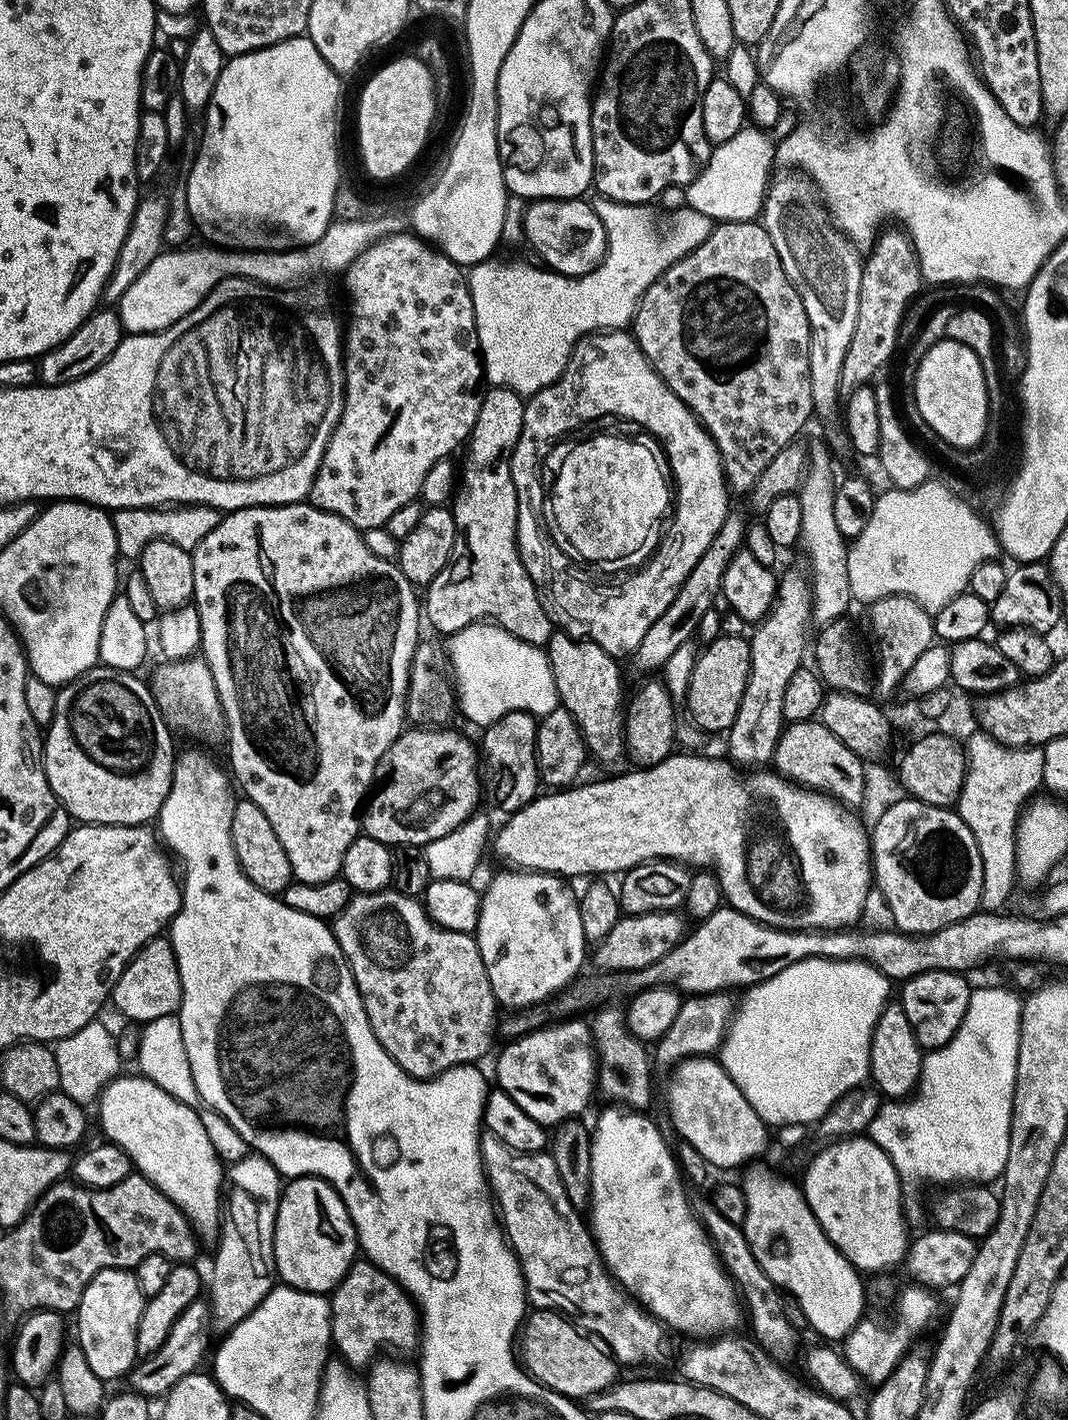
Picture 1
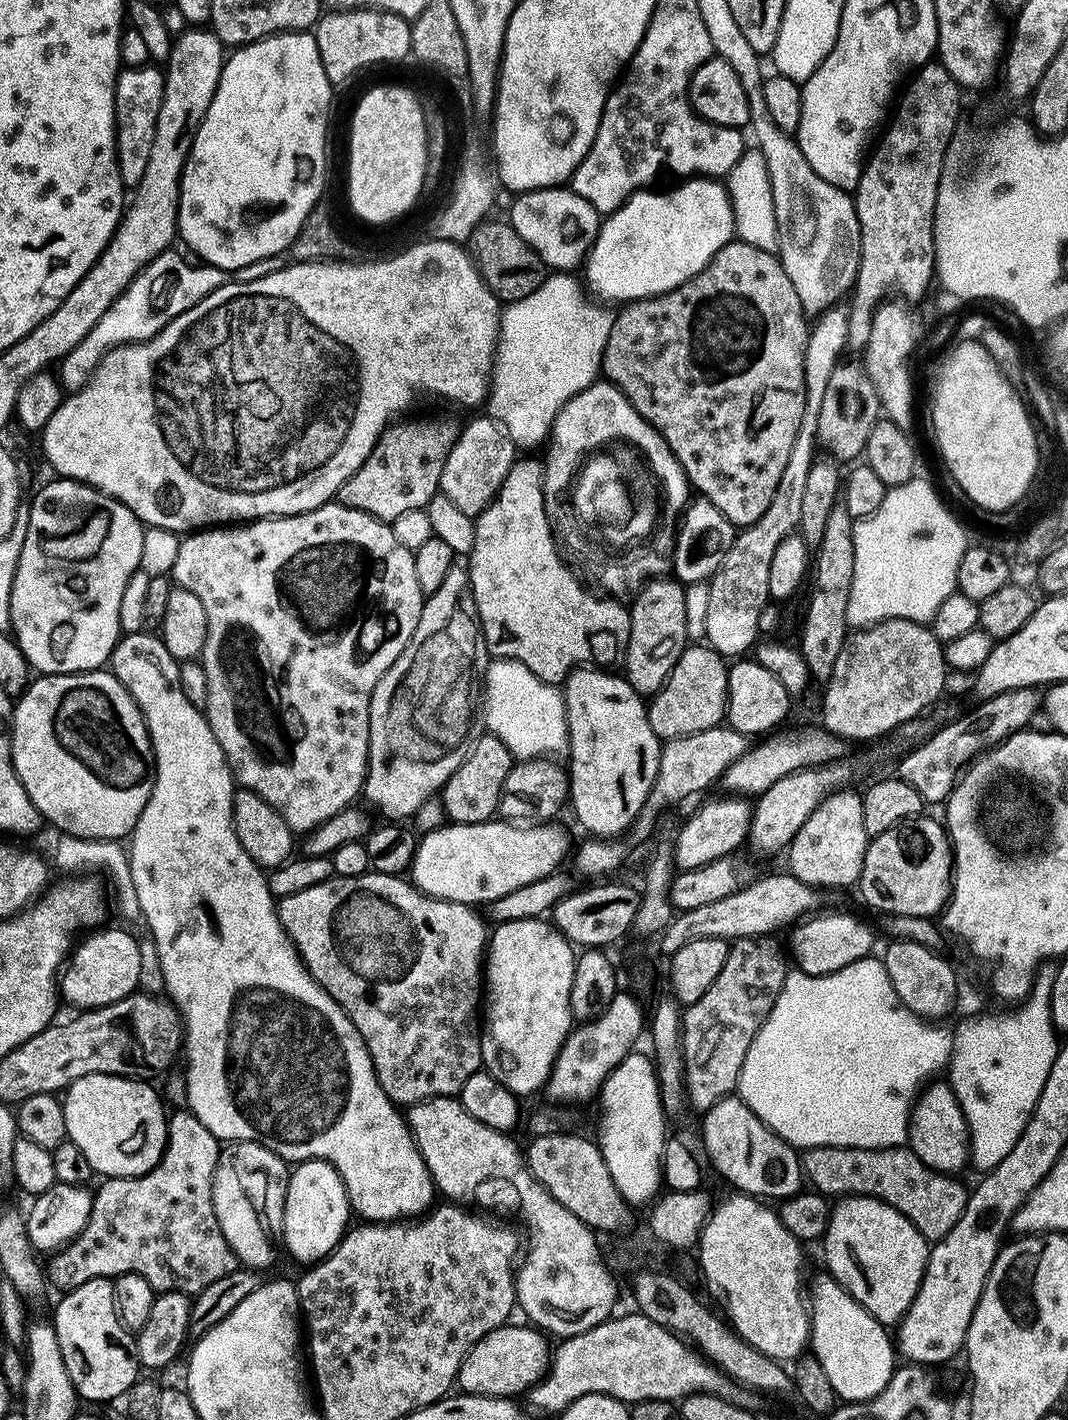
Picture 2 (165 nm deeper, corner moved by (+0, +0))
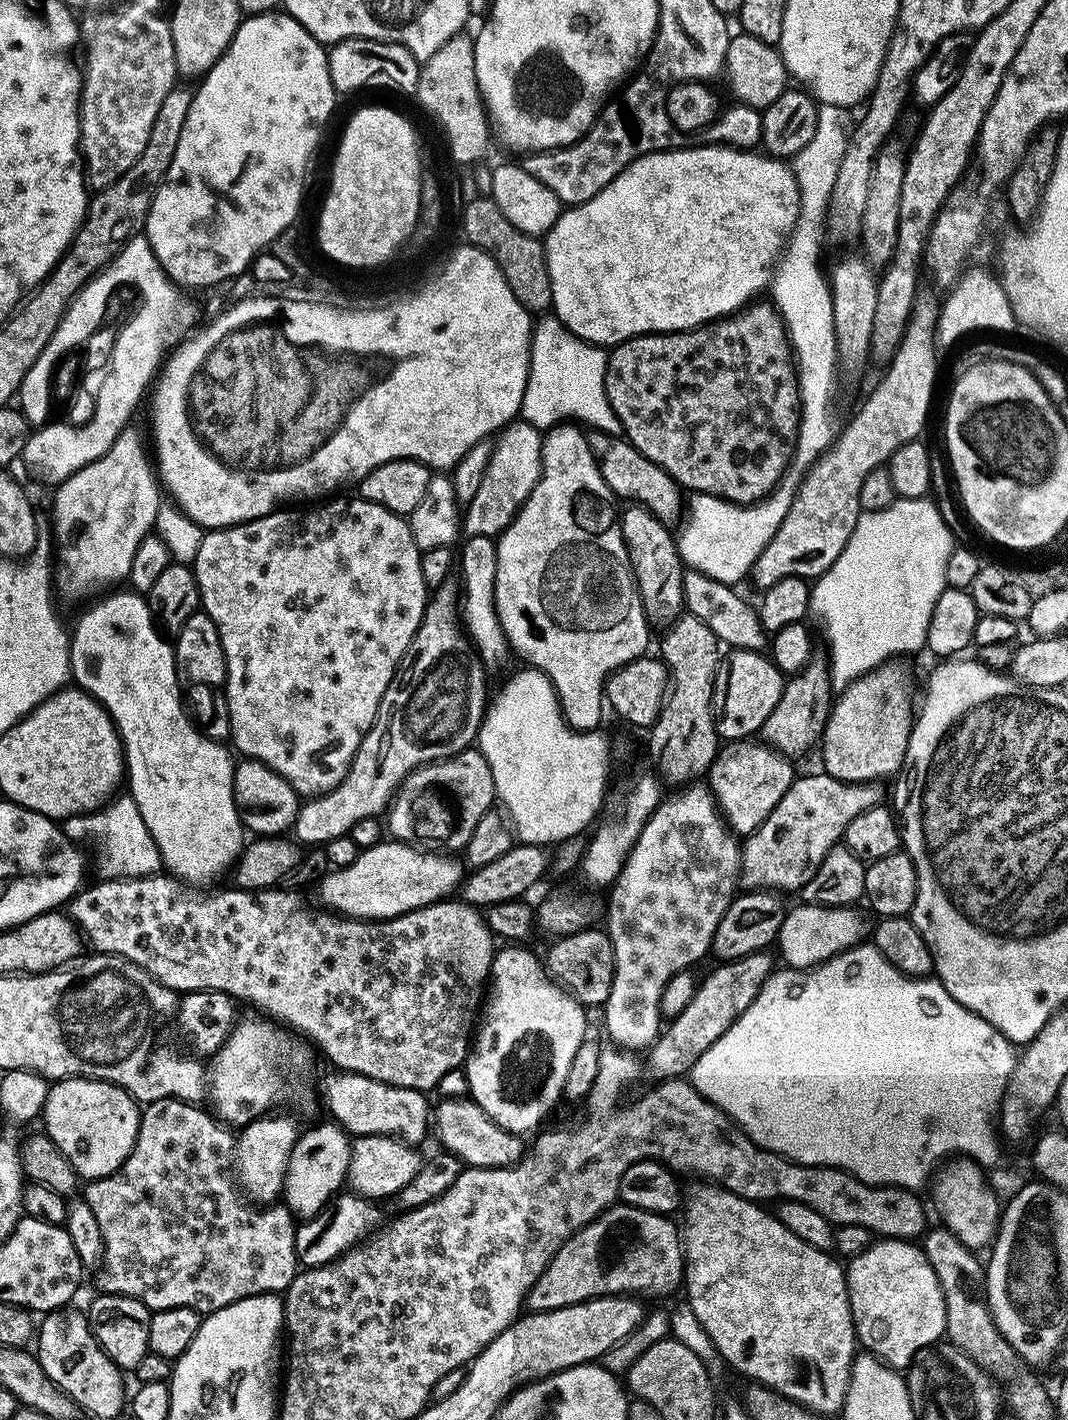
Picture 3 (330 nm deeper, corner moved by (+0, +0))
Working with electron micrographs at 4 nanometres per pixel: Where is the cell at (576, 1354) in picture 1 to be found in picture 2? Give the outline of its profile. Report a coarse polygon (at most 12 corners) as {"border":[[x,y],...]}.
{"border":[[504,1325],[463,1360],[465,1395],[514,1400],[546,1378],[549,1337]]}

